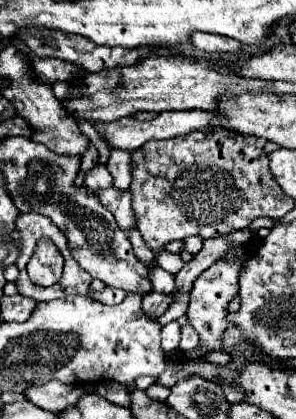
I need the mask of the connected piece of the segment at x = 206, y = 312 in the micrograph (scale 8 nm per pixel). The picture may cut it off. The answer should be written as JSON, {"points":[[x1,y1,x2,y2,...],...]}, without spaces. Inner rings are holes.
{"points":[[216,261,212,263,196,281,190,291,190,303,188,303,188,323,196,329,200,335,200,345,206,345,210,349,222,347,222,331,226,329,226,313,230,299,238,293,238,273,240,273,240,261]]}

